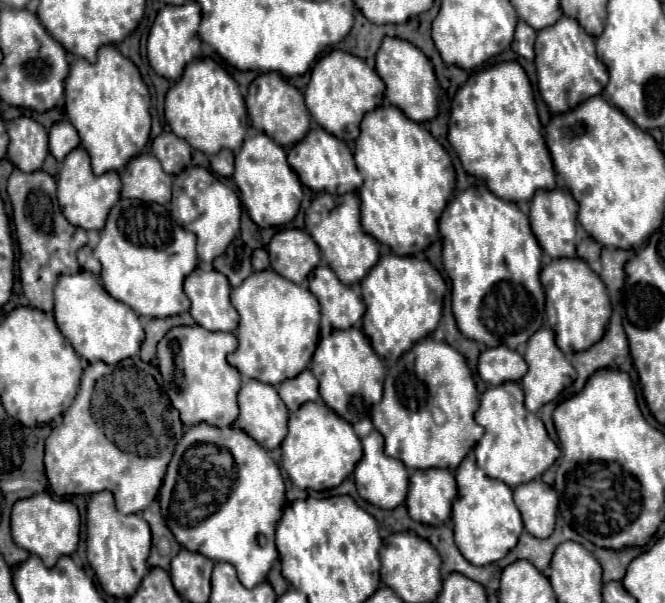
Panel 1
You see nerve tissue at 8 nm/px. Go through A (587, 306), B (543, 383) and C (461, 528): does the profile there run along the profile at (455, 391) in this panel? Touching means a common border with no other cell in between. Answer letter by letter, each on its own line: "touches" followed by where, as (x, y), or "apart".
A: apart
B: apart
C: touches (461, 462)

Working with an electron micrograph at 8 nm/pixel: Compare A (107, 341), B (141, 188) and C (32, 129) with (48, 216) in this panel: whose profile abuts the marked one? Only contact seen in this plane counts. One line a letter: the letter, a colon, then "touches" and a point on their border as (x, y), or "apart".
A: touches (55, 286)
B: apart
C: touches (26, 172)

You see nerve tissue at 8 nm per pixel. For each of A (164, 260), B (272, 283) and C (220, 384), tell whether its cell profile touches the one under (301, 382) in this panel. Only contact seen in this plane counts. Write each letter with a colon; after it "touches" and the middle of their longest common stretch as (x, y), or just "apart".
A: apart
B: touches (291, 378)
C: apart

